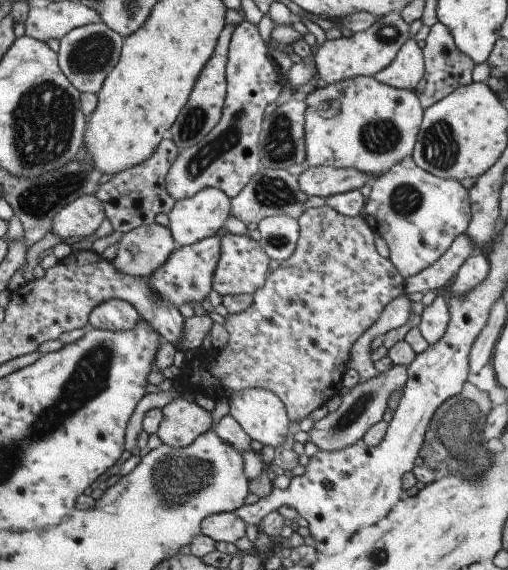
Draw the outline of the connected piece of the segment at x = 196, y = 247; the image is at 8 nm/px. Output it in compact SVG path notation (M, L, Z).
M221 233L203 238L201 241L188 246L178 246L172 251L164 264L158 267L149 277L148 286L161 300L172 303L177 309L185 303L194 305L207 298L212 290L212 277L220 258Z

